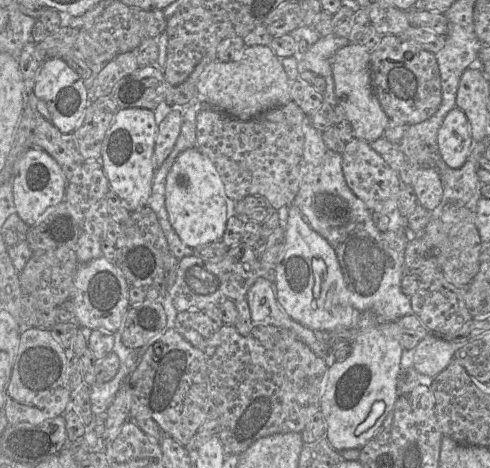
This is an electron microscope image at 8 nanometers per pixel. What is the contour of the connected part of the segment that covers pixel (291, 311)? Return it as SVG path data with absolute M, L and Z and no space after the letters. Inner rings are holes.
M294 205L288 207L285 245L281 253L281 260L274 267L274 275L277 302L293 320L316 332L356 328L356 313L359 312L351 305L349 292L333 247L304 221Z

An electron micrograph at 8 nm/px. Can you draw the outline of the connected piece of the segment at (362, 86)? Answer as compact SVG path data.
M349 44L332 57L332 74L338 105L341 105L350 121L355 138L371 143L384 136L389 118L372 91L369 76L370 53L363 45Z

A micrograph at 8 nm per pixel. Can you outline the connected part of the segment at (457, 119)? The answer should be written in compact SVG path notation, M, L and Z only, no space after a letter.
M457 107L445 117L438 131L438 151L445 164L461 168L467 161L473 139L465 114Z

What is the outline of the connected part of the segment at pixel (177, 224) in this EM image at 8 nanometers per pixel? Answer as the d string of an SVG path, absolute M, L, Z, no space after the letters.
M196 147L180 153L165 181L165 206L169 222L191 249L221 241L228 220L228 200L221 177L211 160Z

